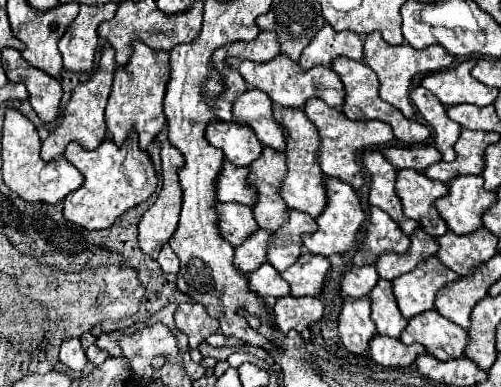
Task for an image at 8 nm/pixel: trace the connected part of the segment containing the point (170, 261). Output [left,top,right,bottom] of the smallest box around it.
[157,243,179,273]

